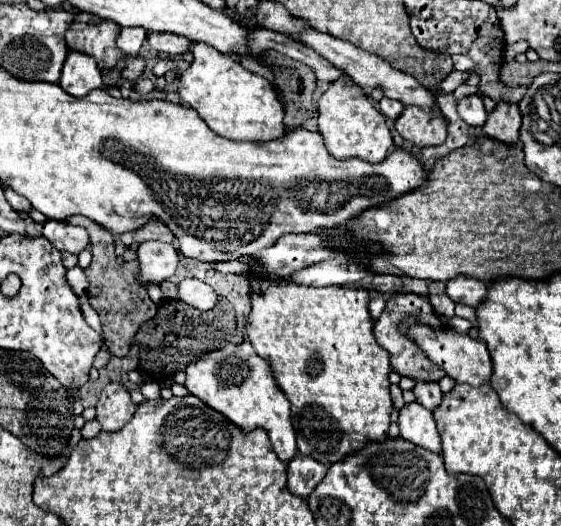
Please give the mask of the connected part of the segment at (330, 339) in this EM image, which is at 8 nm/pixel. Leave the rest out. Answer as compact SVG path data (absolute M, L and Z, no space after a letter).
M250 260L248 262L252 272L246 276L250 282L250 302L252 302L252 310L247 319L245 326L246 335L254 350L258 352L258 356L266 358L272 366L274 366L274 374L278 378L278 386L282 386L286 398L292 404L292 424L296 430L296 440L298 440L298 452L312 456L314 460L322 462L322 464L332 464L342 460L346 454L360 450L368 440L384 440L388 438L388 426L390 426L390 410L392 410L392 398L388 392L390 380L390 360L386 350L382 350L382 346L378 346L376 338L374 338L374 320L372 314L368 310L370 304L370 290L366 288L346 288L346 286L324 286L324 288L314 288L314 286L300 286L294 282L280 282L272 276L266 274L266 268L258 266L258 262Z

